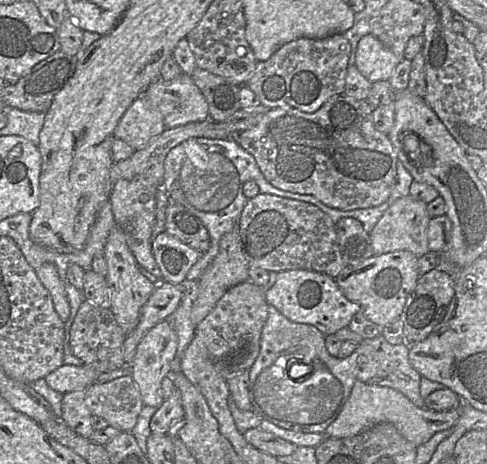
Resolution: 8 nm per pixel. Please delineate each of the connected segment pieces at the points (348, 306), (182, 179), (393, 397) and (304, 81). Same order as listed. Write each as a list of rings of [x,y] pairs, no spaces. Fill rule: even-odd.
[[[305,269],[278,272],[274,285],[265,290],[265,297],[268,305],[276,308],[290,321],[313,325],[325,336],[348,327],[353,316],[361,310],[358,303],[345,297],[335,278]]]
[[[204,137],[190,138],[172,148],[164,162],[164,179],[162,188],[167,196],[183,205],[188,211],[197,216],[209,233],[210,247],[192,266],[184,281],[180,284],[181,301],[176,310],[166,319],[174,329],[178,338],[176,356],[171,364],[171,372],[181,371],[180,357],[195,335],[195,324],[191,319],[191,310],[197,297],[199,282],[206,268],[211,264],[219,250],[221,237],[237,229],[237,222],[247,198],[243,193],[243,185],[253,180],[259,187],[260,194],[271,194],[283,198],[310,203],[326,213],[335,223],[341,218],[351,217],[360,221],[364,230],[370,234],[383,213],[397,199],[409,195],[409,189],[414,179],[406,168],[398,161],[397,182],[389,198],[379,206],[342,211],[326,206],[312,195],[298,194],[271,185],[259,169],[255,158],[243,149],[233,138],[210,139]]]
[[[357,382],[336,419],[326,428],[324,436],[346,438],[382,422],[393,424],[399,433],[417,447],[427,442],[435,433],[453,428],[460,416],[460,409],[434,411],[417,407],[403,393],[386,386]]]
[[[343,34],[326,38],[298,38],[282,45],[266,61],[258,61],[253,76],[245,86],[259,98],[267,108],[292,107],[306,113],[317,111],[329,98],[344,94],[351,44]]]

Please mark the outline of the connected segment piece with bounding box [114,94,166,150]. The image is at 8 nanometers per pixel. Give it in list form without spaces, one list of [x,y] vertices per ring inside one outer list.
[[[142,94],[122,116],[114,130],[114,137],[125,141],[134,150],[140,150],[165,130],[161,113]]]

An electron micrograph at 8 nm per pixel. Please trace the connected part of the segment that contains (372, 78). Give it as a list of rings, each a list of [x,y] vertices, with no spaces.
[[[372,34],[364,35],[360,39],[355,66],[372,84],[389,81],[399,63],[395,54]]]

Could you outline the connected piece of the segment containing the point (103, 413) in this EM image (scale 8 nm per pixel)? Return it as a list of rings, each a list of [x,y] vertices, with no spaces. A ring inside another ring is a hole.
[[[131,375],[122,376],[109,382],[96,382],[85,391],[85,404],[92,415],[104,419],[108,426],[120,432],[130,432],[134,428],[144,404],[137,384]]]

